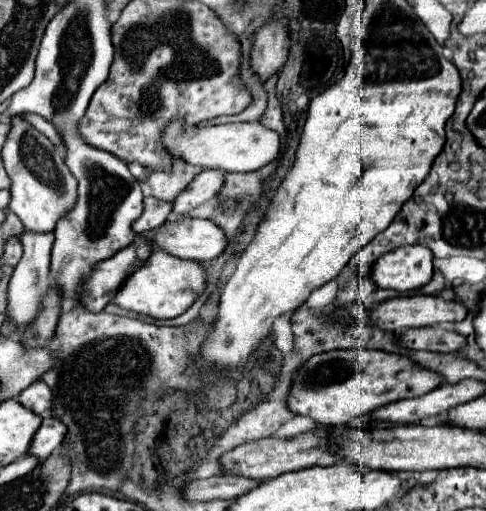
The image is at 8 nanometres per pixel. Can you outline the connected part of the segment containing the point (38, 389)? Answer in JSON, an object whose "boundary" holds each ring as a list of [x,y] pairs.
{"boundary":[[[44,380],[32,382],[26,390],[20,392],[20,404],[36,414],[46,414],[52,408],[52,392]]]}

